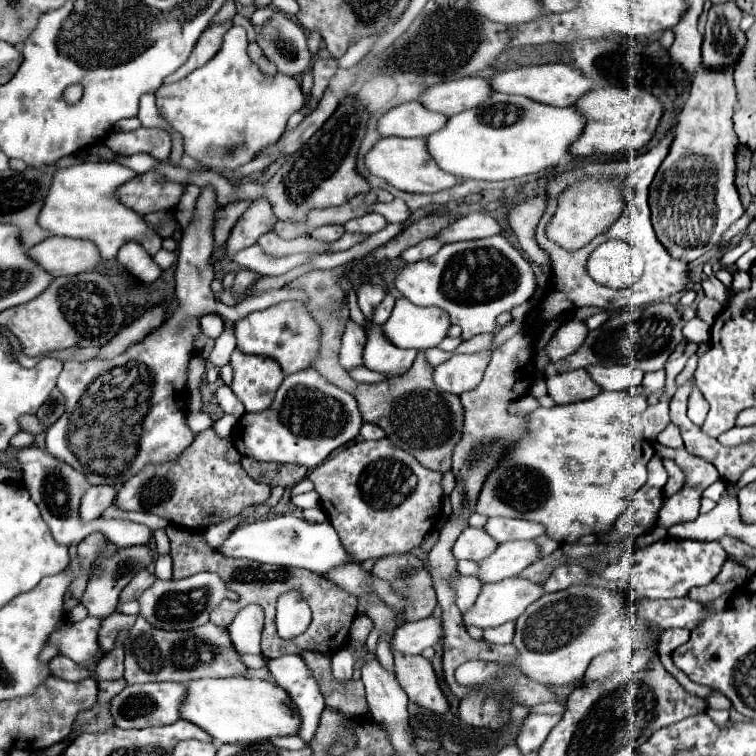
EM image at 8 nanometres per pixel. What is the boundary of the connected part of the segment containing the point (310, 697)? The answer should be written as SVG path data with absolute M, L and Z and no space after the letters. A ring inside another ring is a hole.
M279 656L275 660L269 660L267 668L273 674L275 684L289 694L291 706L301 716L299 738L309 744L319 726L319 716L325 708L315 678L307 670L307 664L301 656Z

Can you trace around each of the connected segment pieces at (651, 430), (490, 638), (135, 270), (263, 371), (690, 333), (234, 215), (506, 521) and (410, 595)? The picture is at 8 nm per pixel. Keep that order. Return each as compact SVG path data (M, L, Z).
M661 400L657 406L649 406L643 412L643 434L647 440L655 440L661 428L665 428L671 422L667 402L669 400Z
M515 622L483 630L483 638L491 644L509 644L513 640L513 634L515 634Z
M139 242L125 244L117 254L117 262L123 264L141 282L145 284L153 282L153 258L147 256L147 252L143 250L143 246L139 246Z
M235 348L231 354L231 368L231 390L243 402L245 412L261 412L269 408L277 388L281 386L281 380L285 378L277 360L243 354L239 348Z
M698 318L688 321L682 330L685 339L697 343L707 342L710 339L711 326L704 323Z
M249 200L239 204L227 204L217 210L217 228L215 228L215 250L221 250L229 238L231 228L235 226L237 218L245 212L245 206L249 206Z
M499 516L489 518L485 530L499 544L507 540L533 540L545 534L545 528L537 522L519 520L519 518L499 518Z
M411 552L389 554L389 556L383 556L383 558L375 560L371 572L375 576L379 576L381 580L387 580L391 584L391 588L409 602L407 608L401 614L403 622L417 622L417 620L423 620L423 618L431 616L433 608L437 606L437 598L435 598L435 588L433 588L431 576L429 576L429 572L425 568L425 562L419 556L415 556Z

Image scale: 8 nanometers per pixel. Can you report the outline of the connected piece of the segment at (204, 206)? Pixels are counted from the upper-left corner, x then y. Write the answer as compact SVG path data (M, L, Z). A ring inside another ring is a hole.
M203 188L197 200L193 222L183 230L179 242L179 260L175 268L179 308L173 316L149 334L141 344L111 360L65 362L57 378L57 388L65 396L65 414L47 430L47 450L59 460L69 462L83 472L91 484L117 486L135 476L147 462L175 460L191 440L193 432L187 426L187 408L179 402L179 388L185 388L187 364L195 354L193 338L199 334L199 318L203 314L218 313L236 322L247 314L263 310L286 300L305 300L299 290L271 289L247 296L235 306L217 302L211 292L213 282L213 212L217 210L215 194Z

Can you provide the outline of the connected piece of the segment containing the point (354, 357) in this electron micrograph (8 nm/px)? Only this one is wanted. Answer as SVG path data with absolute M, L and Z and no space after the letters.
M349 320L341 342L341 354L339 354L341 366L345 370L363 366L363 348L365 348L365 330Z

